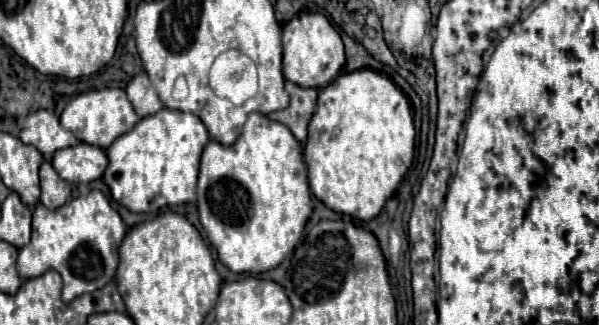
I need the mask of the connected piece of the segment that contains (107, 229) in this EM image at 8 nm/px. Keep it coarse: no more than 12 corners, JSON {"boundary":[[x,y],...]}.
{"boundary":[[99,190],[37,204],[17,272],[63,302],[115,276],[125,232]]}

